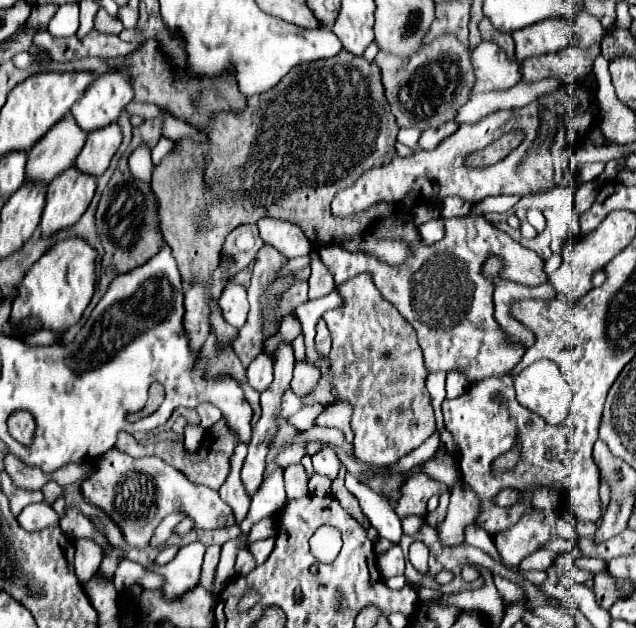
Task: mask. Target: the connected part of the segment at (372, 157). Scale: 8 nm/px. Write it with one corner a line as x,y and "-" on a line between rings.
341,50
339,56
329,60
295,66
275,88
259,96
251,96
241,114
217,114
205,126
209,144
179,140
177,150
155,166
151,186
159,198
161,230
165,242
173,250
183,282
209,284
209,276
219,264
219,250
225,236
233,228
241,224
255,224
263,216
289,220
301,226
313,248
365,232
377,218
387,216
385,206
377,206
377,210
367,210
351,218
331,218
329,206
335,194
353,184
357,176
373,166
383,166
393,160
397,130
399,126
389,112
389,104
385,118
385,96
377,66
361,56

